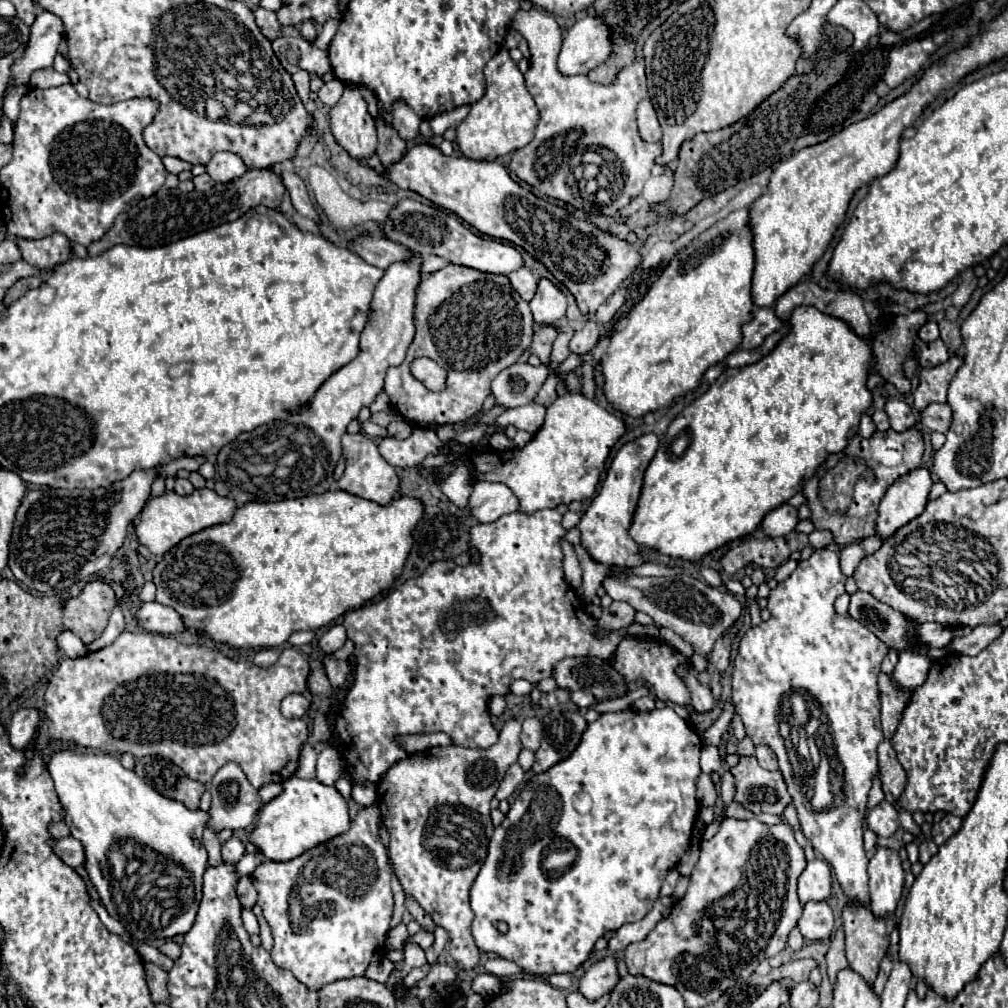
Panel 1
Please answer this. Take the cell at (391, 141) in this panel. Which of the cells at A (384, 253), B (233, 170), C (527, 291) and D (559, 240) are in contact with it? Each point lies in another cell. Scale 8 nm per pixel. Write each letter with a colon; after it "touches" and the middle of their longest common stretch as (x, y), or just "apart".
A: apart
B: apart
C: apart
D: touches (398, 161)

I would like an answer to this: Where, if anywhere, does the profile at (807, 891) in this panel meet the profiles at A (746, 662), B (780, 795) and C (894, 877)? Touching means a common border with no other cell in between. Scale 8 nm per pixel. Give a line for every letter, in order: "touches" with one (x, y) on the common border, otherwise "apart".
A: touches (827, 861)
B: apart
C: apart

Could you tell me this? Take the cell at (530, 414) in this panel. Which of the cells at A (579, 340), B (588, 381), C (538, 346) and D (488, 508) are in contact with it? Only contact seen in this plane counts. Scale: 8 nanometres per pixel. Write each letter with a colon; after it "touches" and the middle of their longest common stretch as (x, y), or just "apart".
A: apart
B: apart
C: apart
D: apart

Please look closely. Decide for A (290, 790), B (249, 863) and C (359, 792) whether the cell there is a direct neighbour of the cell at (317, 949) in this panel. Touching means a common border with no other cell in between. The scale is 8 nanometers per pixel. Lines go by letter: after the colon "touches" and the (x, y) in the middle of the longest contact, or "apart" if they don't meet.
A: touches (312, 847)
B: touches (256, 867)
C: touches (368, 804)

